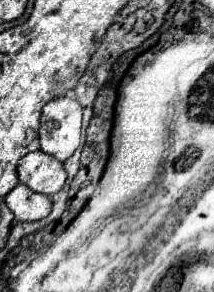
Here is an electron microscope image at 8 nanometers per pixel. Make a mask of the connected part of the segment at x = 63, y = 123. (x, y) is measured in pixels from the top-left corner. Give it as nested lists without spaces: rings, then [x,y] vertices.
[[[64,96],[44,106],[40,120],[40,150],[56,160],[68,160],[80,144],[82,106],[76,98]]]

